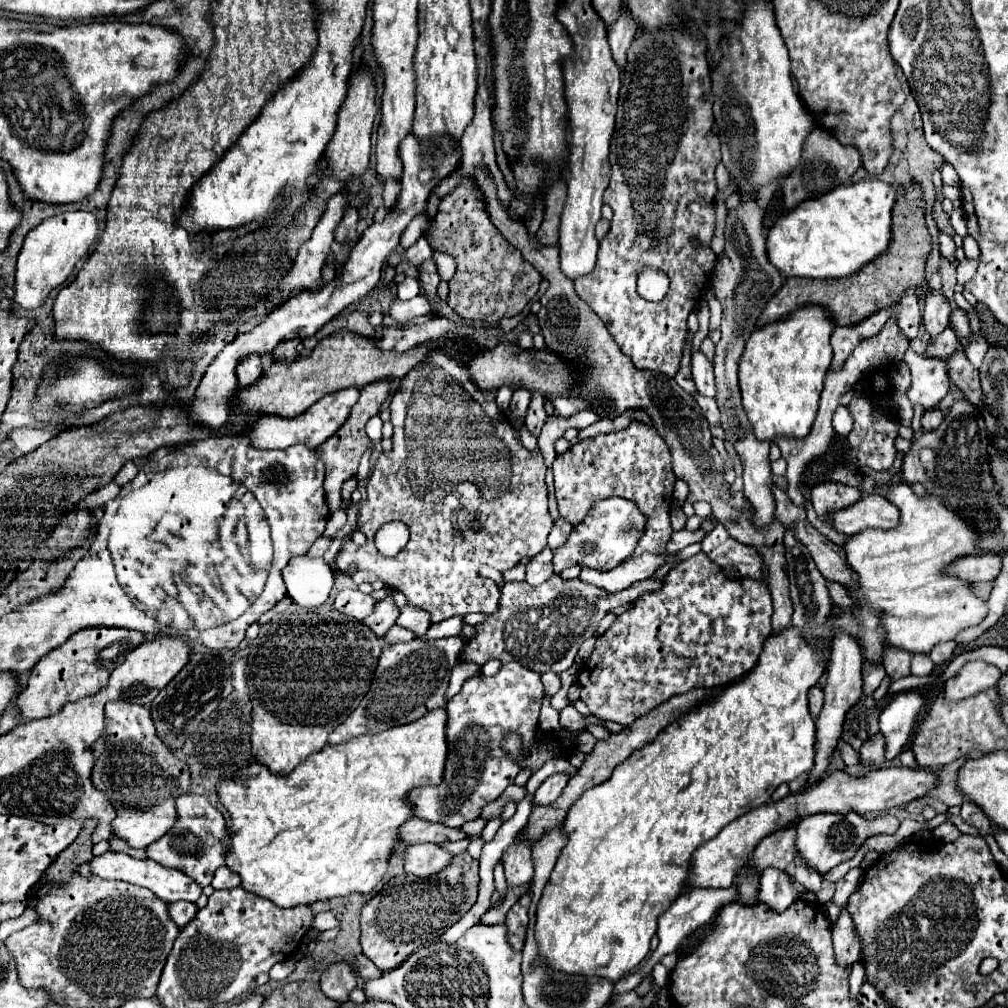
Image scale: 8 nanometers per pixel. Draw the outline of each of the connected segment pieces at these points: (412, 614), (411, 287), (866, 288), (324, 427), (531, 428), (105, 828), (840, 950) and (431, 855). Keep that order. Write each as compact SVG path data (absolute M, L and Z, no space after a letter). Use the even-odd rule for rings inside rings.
M406 605L397 617L397 625L411 631L415 637L421 637L429 629L429 615L425 615L425 611L417 611L417 607Z
M405 277L397 285L397 297L399 299L413 299L415 295L419 295L419 281L415 277Z
M909 181L905 185L899 185L893 211L893 247L889 247L889 251L881 255L881 259L877 259L877 263L869 263L869 267L865 267L861 275L851 275L845 279L785 279L783 287L765 305L755 327L765 327L769 323L783 321L785 317L807 305L823 307L829 313L835 327L853 327L861 319L869 317L873 311L897 305L907 291L925 289L925 263L931 253L931 233L925 223L923 207L925 199L919 183Z
M349 387L349 389L341 389L329 397L323 397L321 401L317 401L315 405L311 405L305 413L287 419L287 417L279 417L279 415L263 415L263 413L249 413L249 411L239 411L233 413L229 419L229 429L233 425L239 425L239 433L235 433L237 437L245 437L249 439L249 445L255 449L287 449L291 445L303 443L307 445L311 451L317 449L321 443L325 443L333 433L339 431L339 427L347 421L351 407L357 403L359 399L359 389Z
M535 393L531 397L531 403L529 403L529 411L527 411L527 417L525 417L525 427L529 433L533 433L535 437L539 435L545 419L547 419L547 413L545 413L545 397L541 393Z
M100 823L92 835L92 841L95 845L101 840L111 839L111 837L115 837L115 835L113 835L113 831L111 831L111 825L106 823Z
M845 907L833 929L833 949L835 949L837 965L841 965L847 971L851 971L853 965L861 959L861 949L853 935L853 923L851 923L849 915L845 915Z
M437 843L411 845L405 855L405 871L415 877L431 877L445 871L453 861L453 853Z

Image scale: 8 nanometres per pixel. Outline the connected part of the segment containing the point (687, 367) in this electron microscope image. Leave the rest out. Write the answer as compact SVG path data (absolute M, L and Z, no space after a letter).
M688 343L683 351L683 356L680 363L680 368L674 379L677 384L687 393L694 396L697 394L697 389L691 375L691 343Z

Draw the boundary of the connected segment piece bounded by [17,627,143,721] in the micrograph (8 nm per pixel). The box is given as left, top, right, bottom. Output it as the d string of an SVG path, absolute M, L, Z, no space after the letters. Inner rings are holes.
M93 627L71 635L61 647L47 653L33 667L27 685L19 691L21 695L17 695L17 707L23 715L23 721L49 717L57 713L65 703L97 693L101 687L105 687L109 673L121 665L125 655L139 643L143 643L143 633L129 629Z

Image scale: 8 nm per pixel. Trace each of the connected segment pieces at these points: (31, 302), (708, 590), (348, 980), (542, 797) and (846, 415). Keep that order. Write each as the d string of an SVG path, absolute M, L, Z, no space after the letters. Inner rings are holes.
M89 211L61 213L45 219L41 225L31 229L17 257L13 301L27 311L41 307L53 289L67 283L71 271L75 269L75 263L89 253L89 247L95 243L97 233L97 217Z
M699 551L697 555L675 565L657 591L643 593L633 609L621 613L617 621L597 639L593 655L577 677L581 685L581 701L599 721L615 721L631 725L667 699L699 687L727 685L749 673L763 651L763 643L771 635L771 591L765 583L745 577L727 577L717 563Z
M333 963L321 973L321 991L333 1001L347 1001L351 989L355 987L355 971L347 963Z
M557 773L557 775L551 775L549 779L545 779L541 783L541 787L533 795L533 805L549 805L549 803L553 803L561 795L561 791L565 789L567 781L569 781L569 777L563 775L563 773Z
M843 405L843 407L839 407L835 411L835 415L833 415L833 427L835 427L835 431L841 437L847 437L849 431L853 429L853 413L849 411L847 405Z

